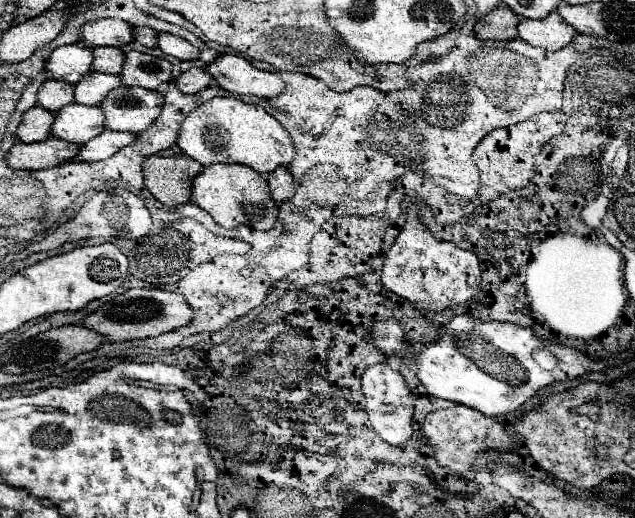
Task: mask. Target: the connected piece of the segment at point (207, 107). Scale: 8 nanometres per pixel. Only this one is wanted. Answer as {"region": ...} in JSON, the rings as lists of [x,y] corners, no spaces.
{"region":[[[233,96],[211,98],[187,114],[179,126],[177,146],[203,166],[213,162],[245,164],[261,174],[269,174],[277,166],[289,166],[295,154],[291,136],[275,118],[263,110],[263,106],[245,104]]]}

